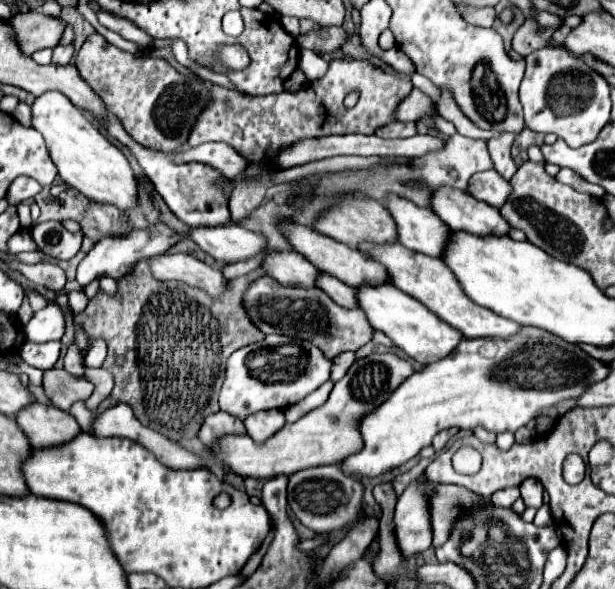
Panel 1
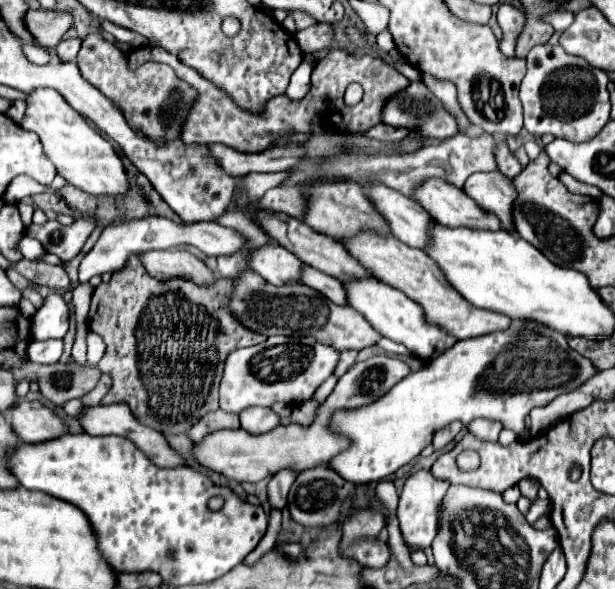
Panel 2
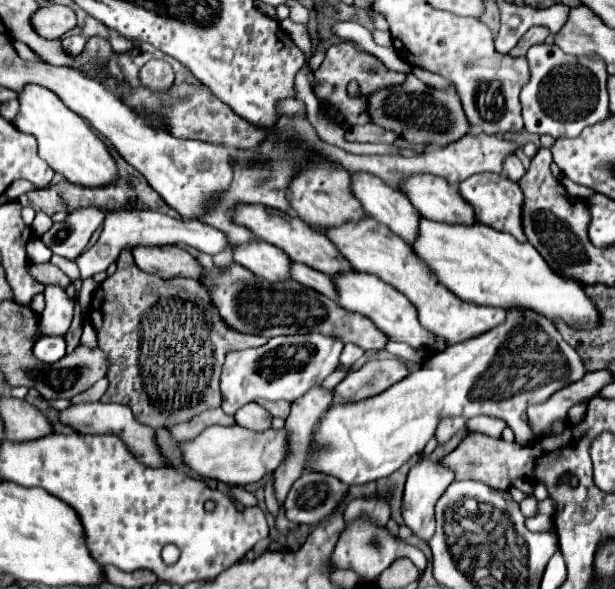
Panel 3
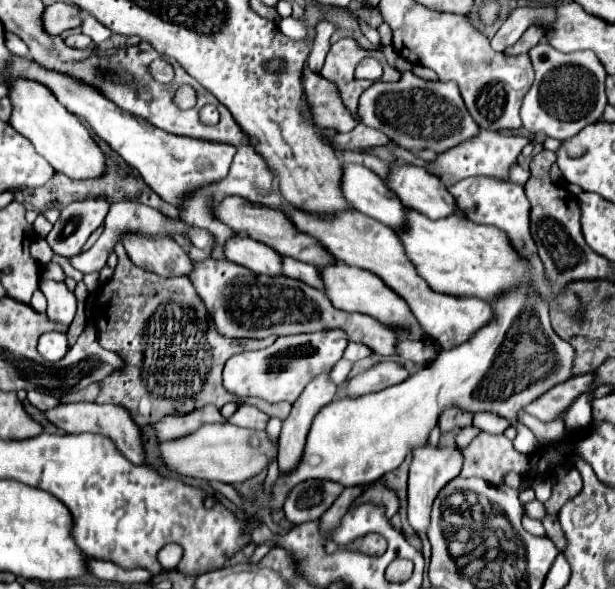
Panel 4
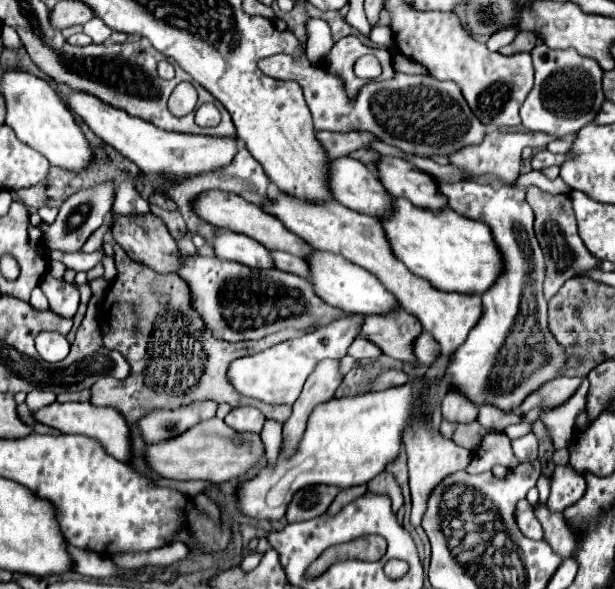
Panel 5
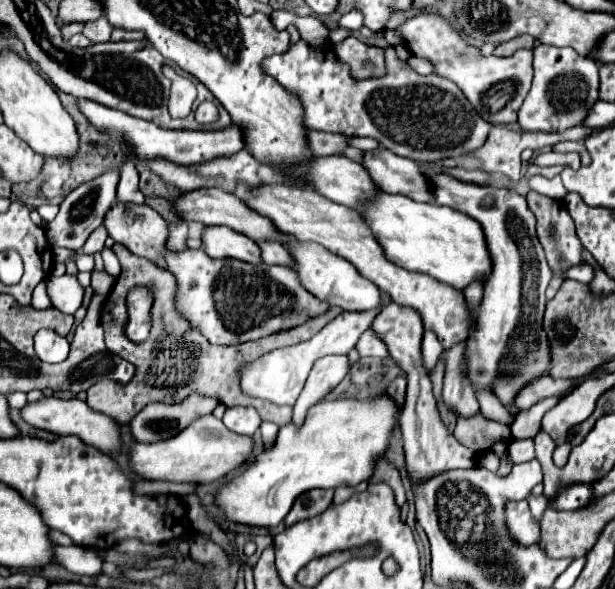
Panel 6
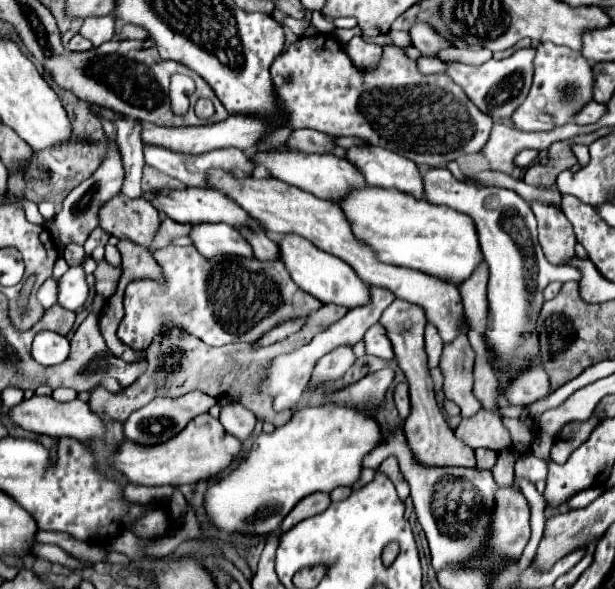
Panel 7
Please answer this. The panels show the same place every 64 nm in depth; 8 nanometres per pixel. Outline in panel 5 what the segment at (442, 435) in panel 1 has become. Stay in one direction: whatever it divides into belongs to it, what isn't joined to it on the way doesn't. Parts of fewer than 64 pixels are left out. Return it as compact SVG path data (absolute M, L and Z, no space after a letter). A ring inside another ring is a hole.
M448 390L444 400L442 400L442 416L448 422L456 422L456 424L468 424L472 420L476 420L478 408L476 404L472 404L464 394L460 394L458 390Z

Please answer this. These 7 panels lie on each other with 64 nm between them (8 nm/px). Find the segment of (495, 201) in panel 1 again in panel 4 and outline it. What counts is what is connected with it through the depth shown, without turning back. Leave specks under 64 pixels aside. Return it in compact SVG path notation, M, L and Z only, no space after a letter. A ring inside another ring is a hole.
M466 178L456 182L454 186L448 188L448 192L454 196L456 208L472 222L482 222L482 224L492 224L498 230L508 234L510 244L518 254L524 258L528 256L538 256L536 244L530 234L530 204L526 200L524 188L518 184L512 184L510 180L496 180L496 178Z

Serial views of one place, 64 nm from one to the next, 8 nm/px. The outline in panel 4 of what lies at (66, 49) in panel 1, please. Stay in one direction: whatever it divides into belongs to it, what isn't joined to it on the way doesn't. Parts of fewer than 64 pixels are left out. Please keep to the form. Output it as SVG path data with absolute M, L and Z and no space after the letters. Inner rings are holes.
M72 34L64 42L68 46L72 46L72 48L88 48L88 46L92 46L92 40L86 34Z

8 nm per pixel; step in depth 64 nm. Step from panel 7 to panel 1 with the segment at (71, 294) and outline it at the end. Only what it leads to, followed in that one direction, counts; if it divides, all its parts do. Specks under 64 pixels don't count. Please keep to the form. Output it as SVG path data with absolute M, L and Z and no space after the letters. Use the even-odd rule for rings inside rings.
M50 302L46 308L32 316L32 320L24 326L24 334L30 342L50 342L60 340L64 328L64 310L56 302Z

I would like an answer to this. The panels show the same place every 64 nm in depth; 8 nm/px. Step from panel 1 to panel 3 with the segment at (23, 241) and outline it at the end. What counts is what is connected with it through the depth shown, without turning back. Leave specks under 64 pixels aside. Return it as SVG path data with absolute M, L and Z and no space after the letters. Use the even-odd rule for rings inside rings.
M34 238L34 240L30 240L30 242L26 244L26 254L28 254L30 262L34 262L34 264L50 262L50 256L52 256L52 252L42 244L40 238Z

